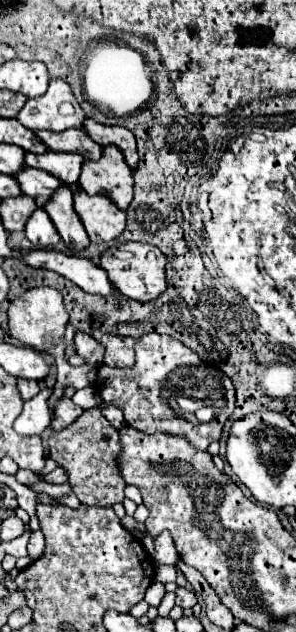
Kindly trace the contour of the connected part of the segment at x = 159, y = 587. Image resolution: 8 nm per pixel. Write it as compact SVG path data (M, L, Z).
M155 580L155 582L147 588L147 592L145 592L145 600L147 600L147 604L151 604L151 606L159 606L159 602L161 602L163 594L165 594L163 584Z

